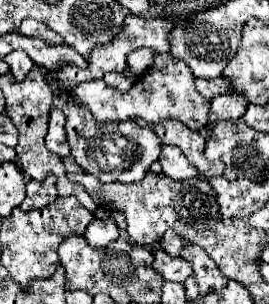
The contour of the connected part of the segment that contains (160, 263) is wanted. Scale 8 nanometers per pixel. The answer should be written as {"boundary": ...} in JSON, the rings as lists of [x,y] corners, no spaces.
{"boundary":[[[159,249],[155,253],[155,261],[153,261],[153,269],[165,279],[165,281],[179,281],[183,283],[191,273],[191,265],[183,259],[183,257],[171,257],[167,255],[163,249]]]}

